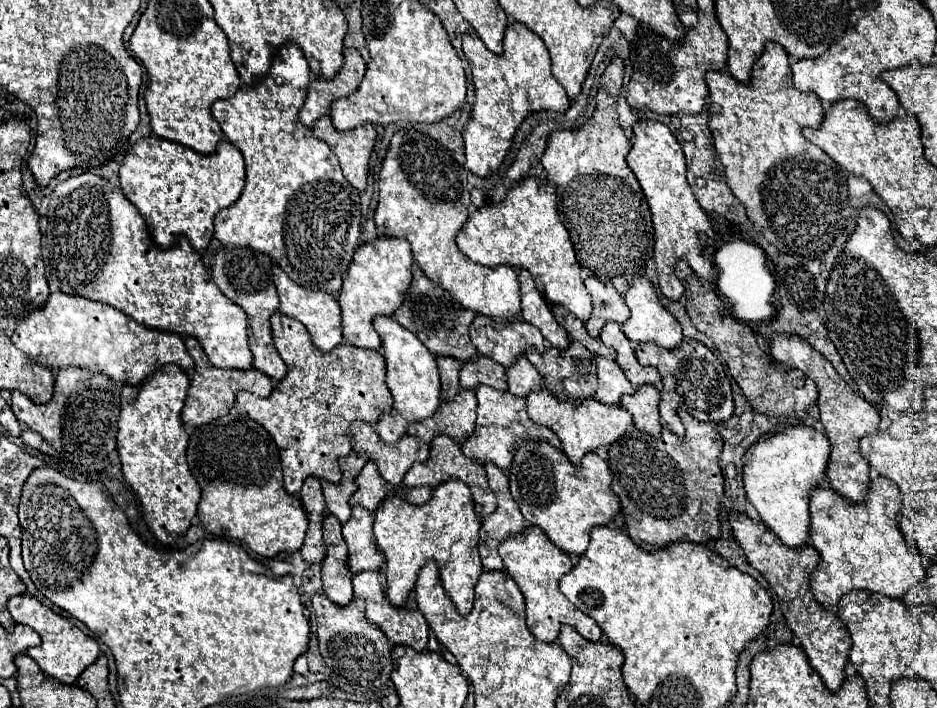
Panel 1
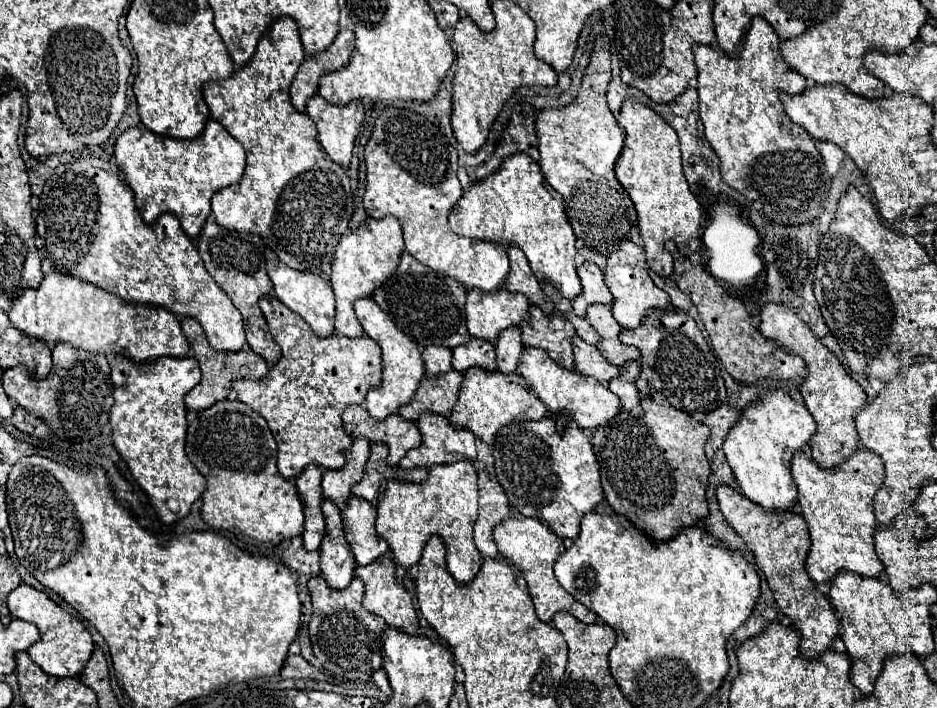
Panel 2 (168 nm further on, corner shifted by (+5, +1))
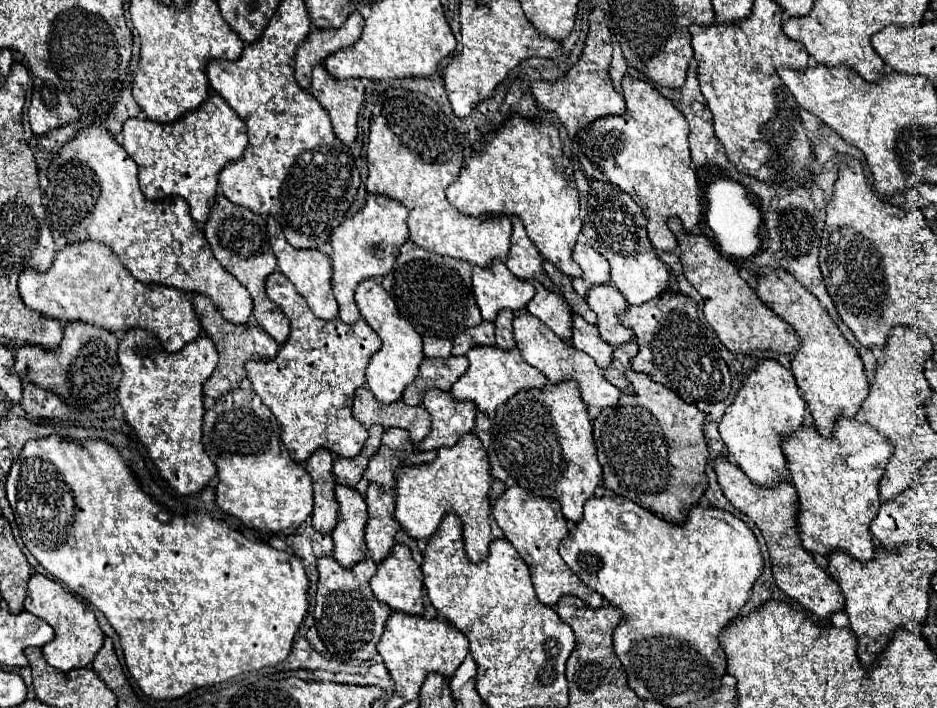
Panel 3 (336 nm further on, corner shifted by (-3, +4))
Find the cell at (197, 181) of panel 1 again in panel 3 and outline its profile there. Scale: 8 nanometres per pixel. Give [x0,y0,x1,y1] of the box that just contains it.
[123,91,247,223]

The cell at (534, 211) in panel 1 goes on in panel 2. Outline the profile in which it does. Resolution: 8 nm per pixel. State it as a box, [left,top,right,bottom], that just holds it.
[449,154,581,300]

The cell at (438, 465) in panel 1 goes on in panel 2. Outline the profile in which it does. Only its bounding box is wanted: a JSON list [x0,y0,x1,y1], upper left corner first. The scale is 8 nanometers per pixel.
[399,414,477,470]

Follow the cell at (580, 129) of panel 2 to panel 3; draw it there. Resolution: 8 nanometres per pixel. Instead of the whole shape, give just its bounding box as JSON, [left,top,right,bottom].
[531,7,625,135]

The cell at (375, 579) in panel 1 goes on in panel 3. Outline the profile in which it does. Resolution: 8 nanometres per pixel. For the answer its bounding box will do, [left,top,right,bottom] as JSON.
[371,543,423,615]

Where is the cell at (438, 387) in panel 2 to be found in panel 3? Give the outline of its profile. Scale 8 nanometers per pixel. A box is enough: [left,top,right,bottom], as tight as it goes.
[403,357,469,405]

